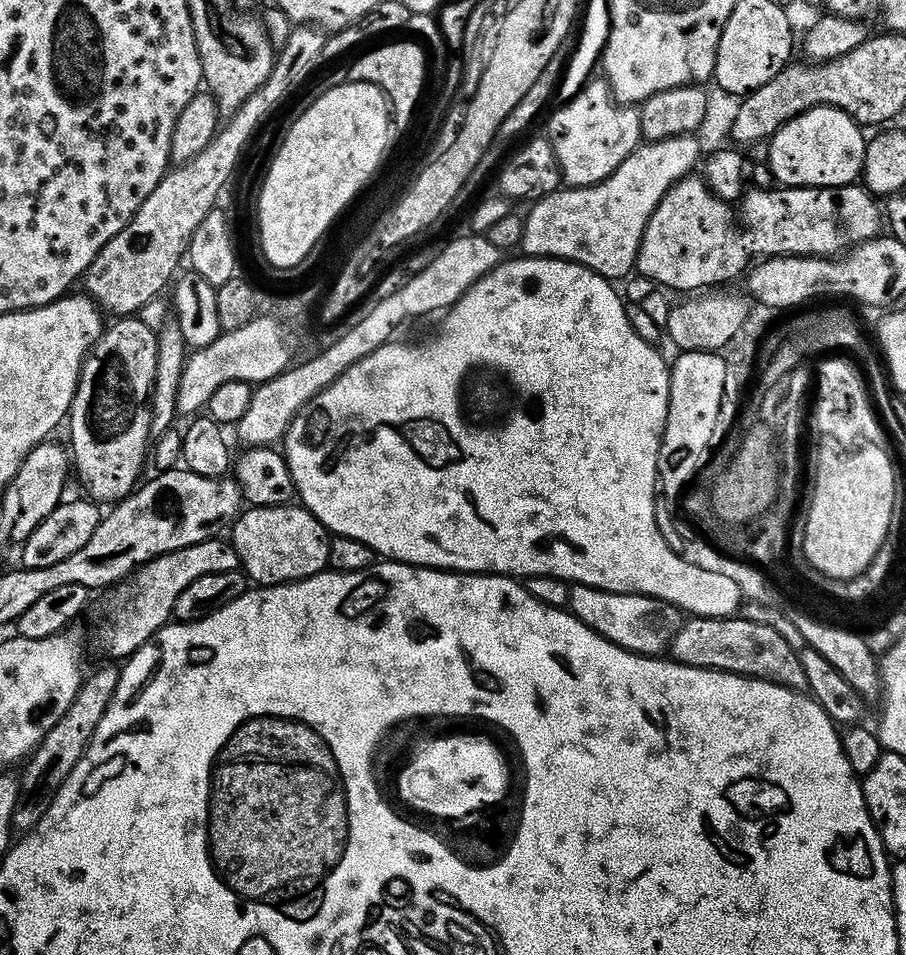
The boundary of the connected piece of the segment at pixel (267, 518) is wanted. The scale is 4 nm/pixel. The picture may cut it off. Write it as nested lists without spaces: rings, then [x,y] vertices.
[[[303,506],[249,507],[247,511],[241,511],[231,525],[230,543],[249,581],[261,588],[273,588],[282,584],[282,550],[296,550],[296,534],[304,534],[304,524],[312,514]]]

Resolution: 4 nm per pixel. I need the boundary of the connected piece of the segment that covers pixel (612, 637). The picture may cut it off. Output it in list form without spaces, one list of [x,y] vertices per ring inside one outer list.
[[[573,587],[570,592],[570,611],[583,624],[590,626],[600,636],[614,642],[619,648],[634,652],[637,656],[660,658],[671,649],[673,638],[679,634],[682,613],[673,604],[665,600],[656,600],[653,596],[619,596],[613,592],[599,592],[593,588]]]

